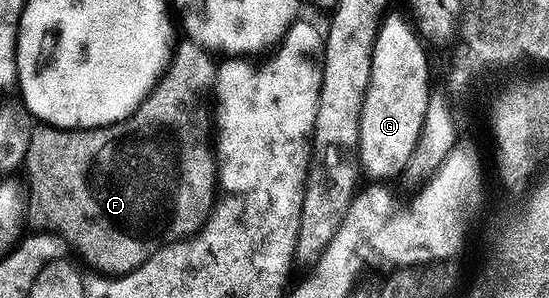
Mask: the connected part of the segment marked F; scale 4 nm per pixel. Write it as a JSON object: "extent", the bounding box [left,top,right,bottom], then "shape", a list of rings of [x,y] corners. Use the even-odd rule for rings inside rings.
{"extent":[23,85,215,277],"shape":[[[157,85],[153,88],[157,96],[149,97],[136,108],[125,120],[120,120],[117,124],[109,124],[105,128],[53,128],[50,124],[38,123],[30,134],[30,144],[27,146],[23,171],[29,175],[29,188],[27,184],[27,216],[34,224],[34,229],[45,234],[52,234],[58,240],[65,241],[70,249],[73,248],[90,264],[92,271],[97,274],[104,274],[106,277],[125,276],[131,270],[135,270],[144,262],[147,257],[157,251],[162,243],[161,227],[165,224],[169,212],[177,212],[180,208],[185,208],[189,200],[185,196],[193,196],[193,220],[194,225],[200,226],[205,223],[214,203],[215,196],[212,196],[215,184],[211,179],[211,164],[205,159],[211,156],[211,116],[199,110],[199,108],[157,108],[161,104],[161,88]]]}

